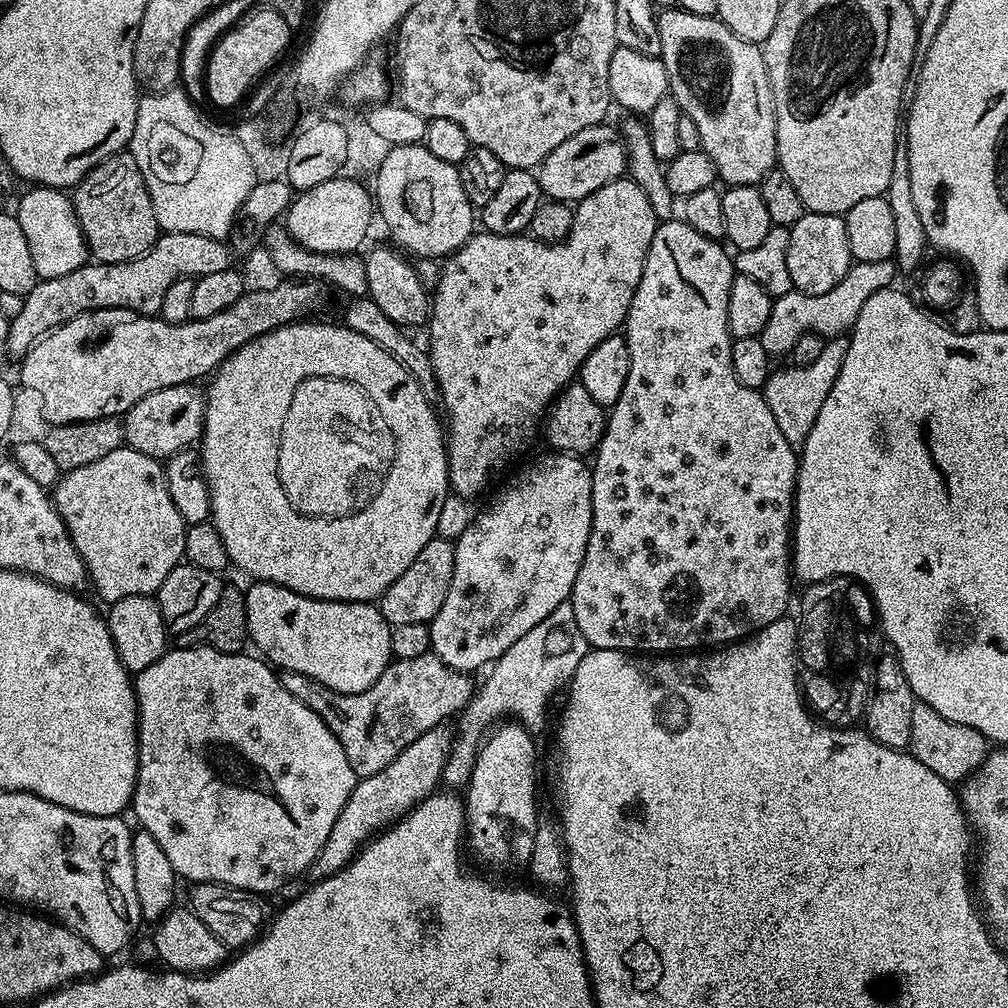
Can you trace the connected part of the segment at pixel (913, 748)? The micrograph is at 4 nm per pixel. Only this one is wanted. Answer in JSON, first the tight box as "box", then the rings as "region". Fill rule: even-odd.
{"box":[908,702,990,782],"region":[[[917,702],[914,715],[910,718],[908,748],[918,758],[918,762],[922,762],[922,766],[927,766],[929,770],[934,770],[938,778],[949,782],[963,782],[982,766],[990,751],[990,741],[978,734],[978,730],[950,722],[942,718],[942,714],[930,710],[930,706]]]}

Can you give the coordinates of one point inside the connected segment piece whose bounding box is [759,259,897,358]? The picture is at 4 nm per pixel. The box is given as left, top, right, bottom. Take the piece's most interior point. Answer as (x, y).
(795, 313)

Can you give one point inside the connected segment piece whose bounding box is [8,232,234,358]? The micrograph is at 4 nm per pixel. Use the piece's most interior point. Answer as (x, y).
(138, 286)

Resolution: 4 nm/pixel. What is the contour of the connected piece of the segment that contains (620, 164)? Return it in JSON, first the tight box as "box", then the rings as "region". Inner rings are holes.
{"box":[538,123,628,202],"region":[[[611,123],[586,126],[586,130],[578,130],[574,138],[566,138],[562,146],[550,150],[550,154],[538,169],[540,188],[548,200],[579,202],[594,190],[602,190],[610,182],[621,179],[628,166],[628,152],[619,131],[611,128]]]}

